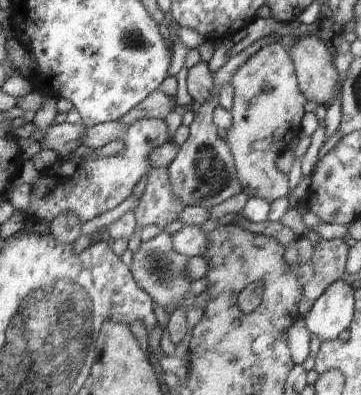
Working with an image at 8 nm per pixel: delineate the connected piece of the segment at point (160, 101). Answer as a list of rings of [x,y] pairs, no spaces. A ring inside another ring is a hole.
[[[159,90],[148,95],[139,105],[136,105],[127,115],[119,121],[122,126],[130,126],[133,122],[145,118],[165,119],[171,111],[179,109],[176,98],[170,98]]]

